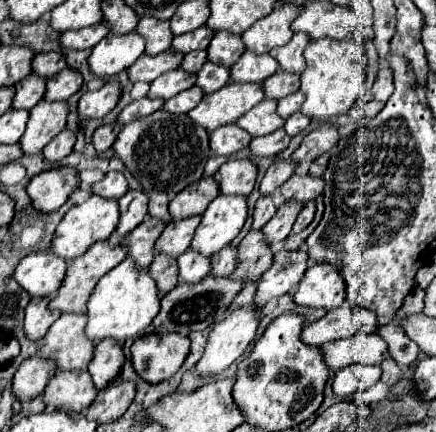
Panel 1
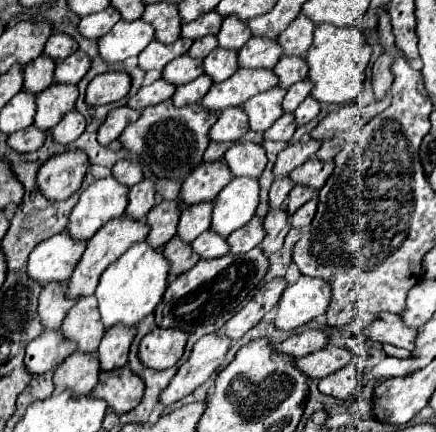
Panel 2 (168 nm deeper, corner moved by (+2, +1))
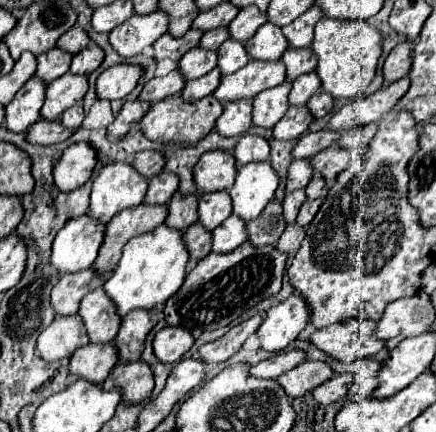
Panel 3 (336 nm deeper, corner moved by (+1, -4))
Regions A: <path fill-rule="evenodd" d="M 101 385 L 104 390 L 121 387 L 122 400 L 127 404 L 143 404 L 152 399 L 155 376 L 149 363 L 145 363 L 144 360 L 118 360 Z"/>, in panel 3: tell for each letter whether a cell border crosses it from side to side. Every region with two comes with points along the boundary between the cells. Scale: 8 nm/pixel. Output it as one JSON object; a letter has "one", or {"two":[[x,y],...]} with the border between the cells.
{"A":"one"}

